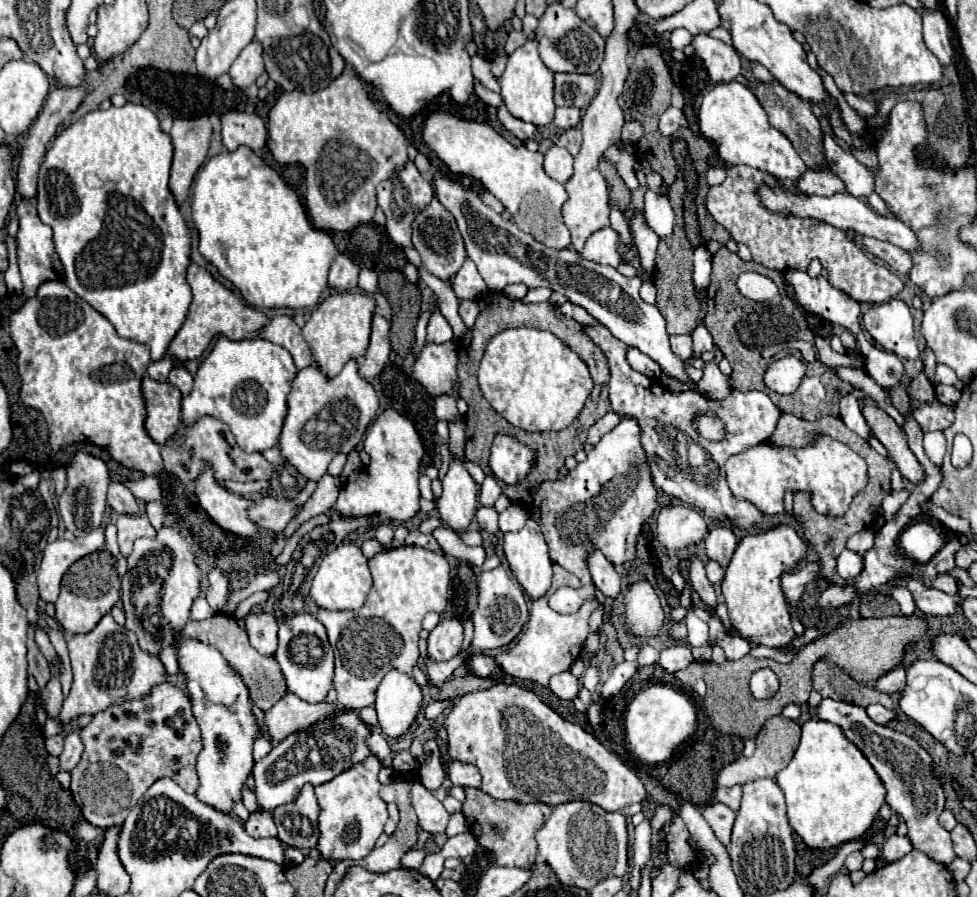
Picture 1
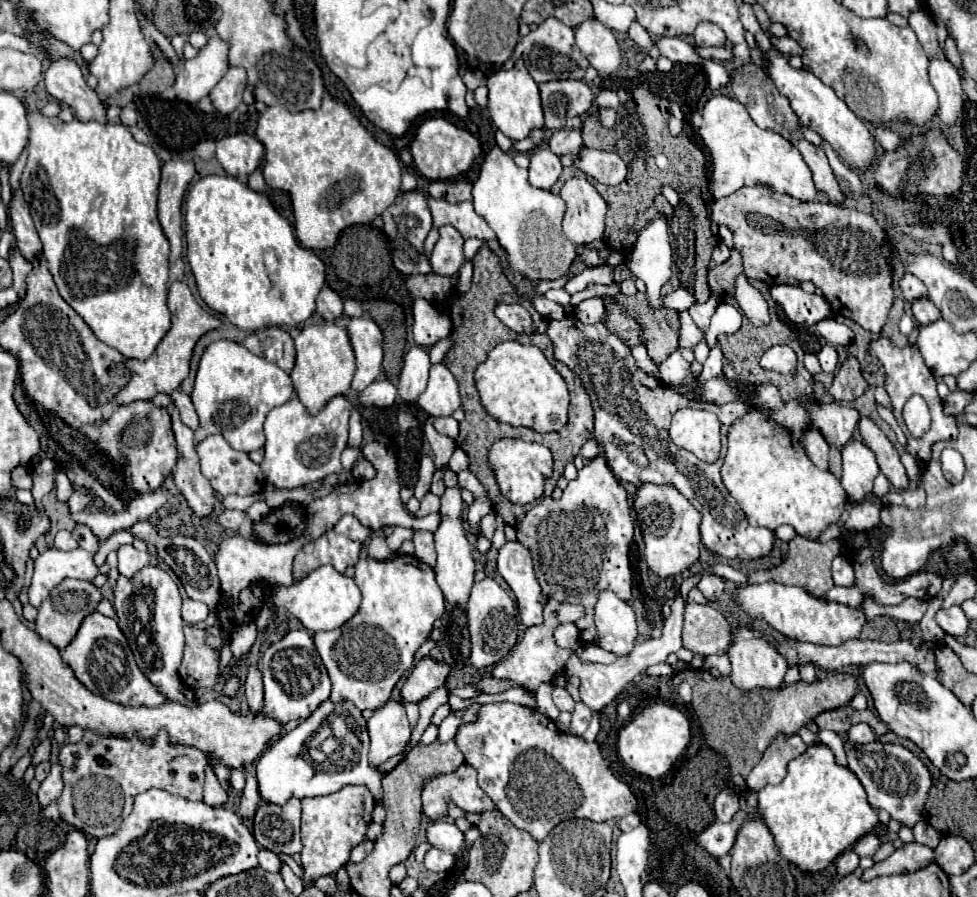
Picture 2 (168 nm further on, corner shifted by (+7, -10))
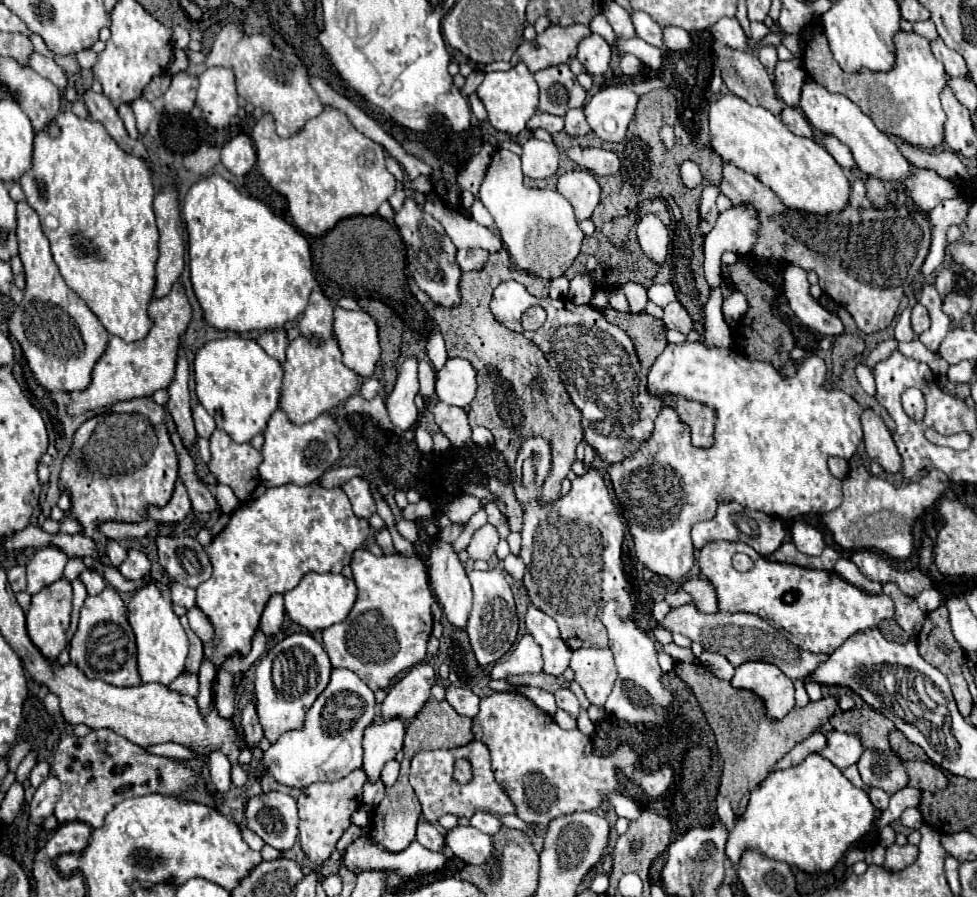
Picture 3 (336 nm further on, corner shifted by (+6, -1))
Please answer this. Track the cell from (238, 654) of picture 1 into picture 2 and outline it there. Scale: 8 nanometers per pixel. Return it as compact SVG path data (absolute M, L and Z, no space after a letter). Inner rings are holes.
M184 627L186 635L186 649L184 649L184 661L180 665L180 679L186 687L192 689L208 689L214 687L218 681L216 669L220 655L206 645L204 629L196 627Z

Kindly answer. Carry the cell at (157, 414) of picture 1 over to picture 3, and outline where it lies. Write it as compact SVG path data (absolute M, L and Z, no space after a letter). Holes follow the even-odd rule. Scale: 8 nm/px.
M135 398L129 402L117 402L105 414L97 414L79 426L75 432L73 450L63 462L59 484L63 490L71 492L71 512L85 526L85 536L95 540L99 554L103 556L107 538L97 530L97 526L107 520L139 522L145 516L147 504L165 506L169 502L177 478L177 452L167 430L165 408L155 404L151 398Z

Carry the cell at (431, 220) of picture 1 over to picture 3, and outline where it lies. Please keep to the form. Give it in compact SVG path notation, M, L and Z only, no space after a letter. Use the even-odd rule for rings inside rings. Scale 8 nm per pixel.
M457 250L455 254L457 258L457 266L461 266L461 270L477 270L487 262L487 252L485 250Z

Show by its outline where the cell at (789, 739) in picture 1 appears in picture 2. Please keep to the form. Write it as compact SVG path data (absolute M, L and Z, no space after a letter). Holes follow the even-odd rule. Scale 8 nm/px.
M780 735L780 739L776 739L776 743L768 747L762 761L752 769L752 773L746 779L746 785L752 791L760 791L768 783L780 783L788 773L788 763L800 757L806 749L808 745L798 735Z

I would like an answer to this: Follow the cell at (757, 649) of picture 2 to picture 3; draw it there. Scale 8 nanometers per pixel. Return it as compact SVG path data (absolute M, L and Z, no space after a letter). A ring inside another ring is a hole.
M749 660L739 664L731 684L735 688L747 688L759 694L765 702L769 718L783 718L795 706L793 682L769 662Z

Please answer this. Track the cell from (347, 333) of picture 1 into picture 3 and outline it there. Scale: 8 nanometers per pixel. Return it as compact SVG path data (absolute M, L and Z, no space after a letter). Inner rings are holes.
M297 336L295 340L289 342L289 348L287 348L287 360L283 364L283 392L281 392L281 402L279 406L287 412L289 420L295 422L295 424L305 424L305 422L311 422L315 420L319 414L327 412L327 410L333 410L335 406L339 406L341 402L345 402L347 398L353 396L353 392L357 392L359 388L359 376L349 370L345 364L343 364L343 354L341 354L341 348L337 346L337 338L331 336L327 338L325 342L321 344L315 344L313 338L309 336Z

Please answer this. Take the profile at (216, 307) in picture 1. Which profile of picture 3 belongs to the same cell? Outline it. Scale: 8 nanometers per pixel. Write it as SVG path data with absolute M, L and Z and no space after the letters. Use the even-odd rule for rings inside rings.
M175 282L171 292L165 298L155 298L149 306L149 316L153 320L153 328L149 330L145 340L127 344L117 336L109 338L109 346L93 370L91 386L85 392L69 394L71 416L77 416L87 410L95 410L95 408L111 406L119 400L151 396L155 390L167 388L169 382L173 382L173 370L177 362L177 350L181 346L181 336L185 334L193 316L193 308L187 300L183 284Z

